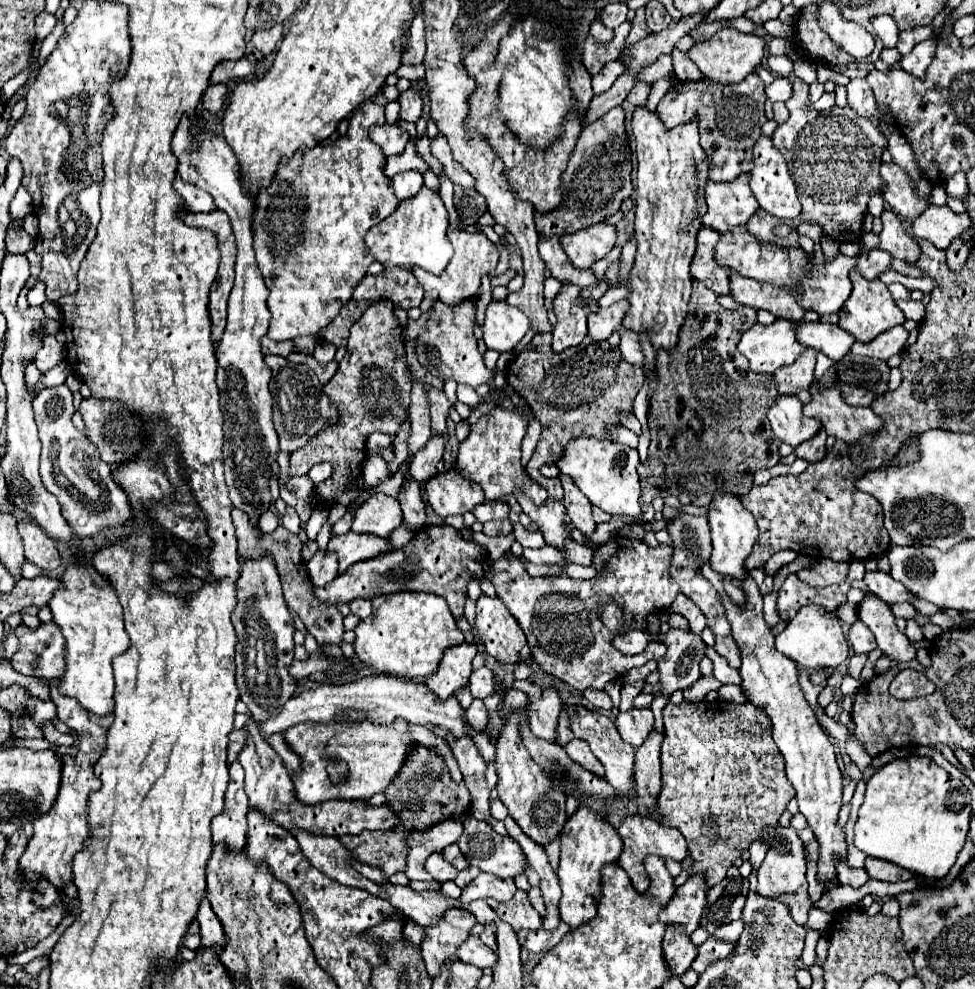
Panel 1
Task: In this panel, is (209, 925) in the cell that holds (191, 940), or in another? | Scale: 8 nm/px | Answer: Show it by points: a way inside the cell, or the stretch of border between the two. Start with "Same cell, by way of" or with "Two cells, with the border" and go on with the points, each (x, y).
Two cells, with the border (195, 920), (197, 920), (197, 922), (199, 923), (199, 928), (201, 931), (201, 946)

